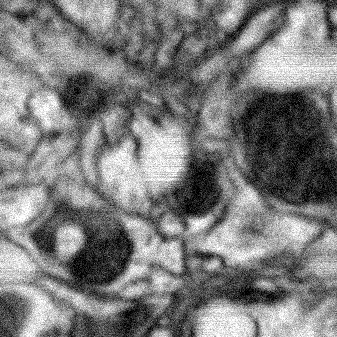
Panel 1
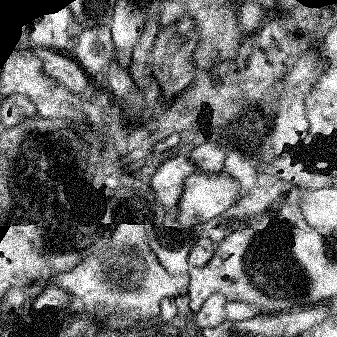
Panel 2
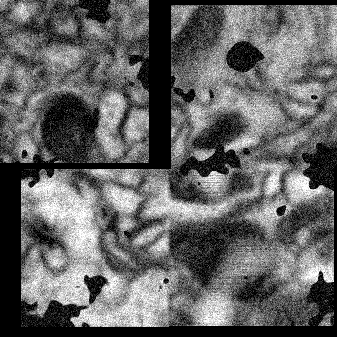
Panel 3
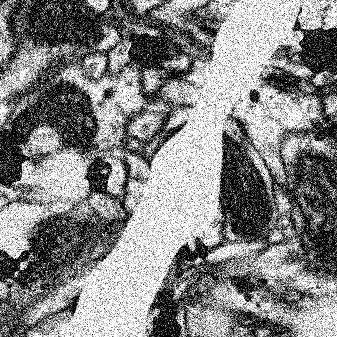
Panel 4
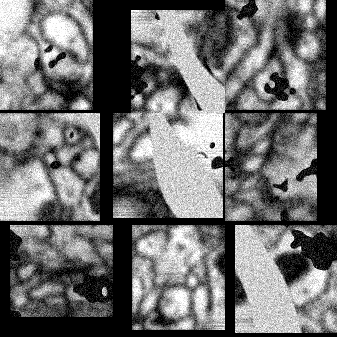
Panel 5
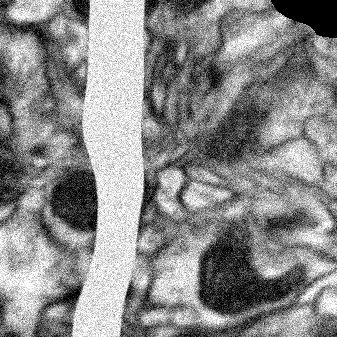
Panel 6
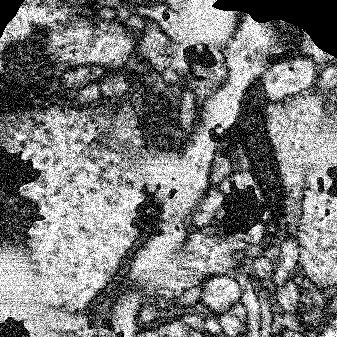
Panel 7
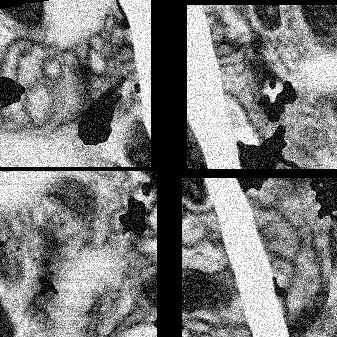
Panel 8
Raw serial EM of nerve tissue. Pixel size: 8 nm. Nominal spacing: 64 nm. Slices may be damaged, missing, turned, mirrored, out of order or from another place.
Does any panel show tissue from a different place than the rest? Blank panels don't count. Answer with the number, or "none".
7

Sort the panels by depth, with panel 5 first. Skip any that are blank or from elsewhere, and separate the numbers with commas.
5, 8, 3, 6, 4, 1, 2

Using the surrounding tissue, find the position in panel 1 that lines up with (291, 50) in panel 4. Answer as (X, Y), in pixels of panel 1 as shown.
(287, 295)

